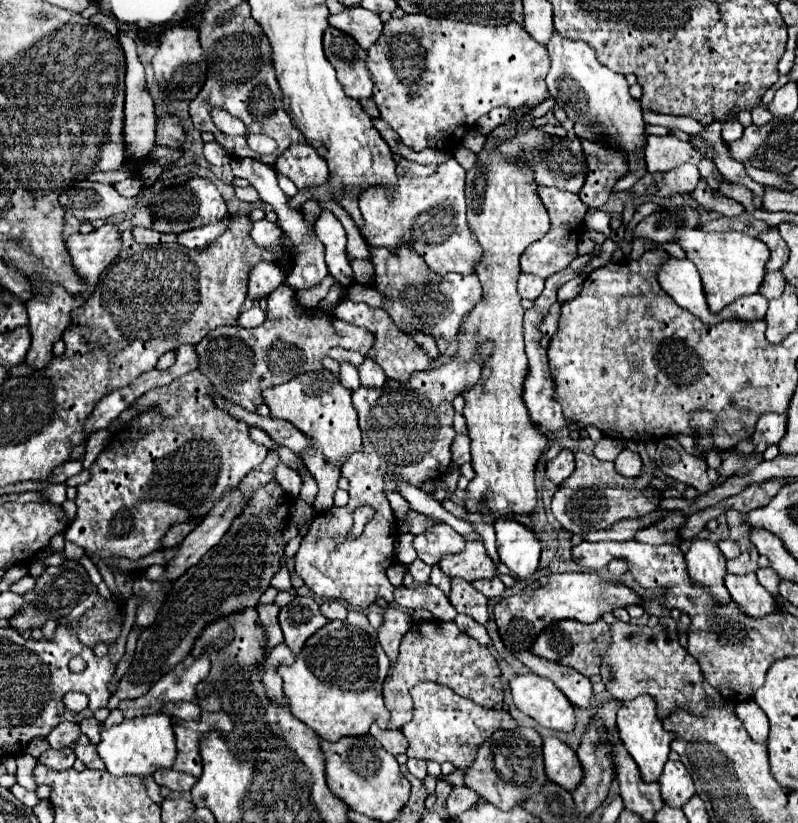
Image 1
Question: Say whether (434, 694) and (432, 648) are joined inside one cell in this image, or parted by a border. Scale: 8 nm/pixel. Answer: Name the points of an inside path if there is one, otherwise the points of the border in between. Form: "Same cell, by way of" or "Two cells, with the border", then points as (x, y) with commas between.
Two cells, with the border (415, 685), (431, 681), (436, 682), (440, 685), (446, 685), (446, 687), (453, 689), (454, 692)

